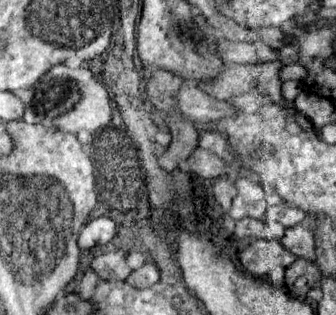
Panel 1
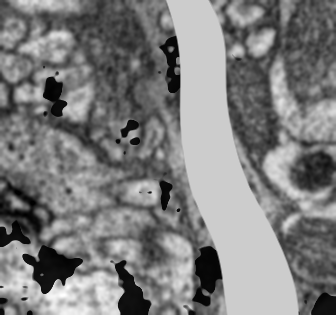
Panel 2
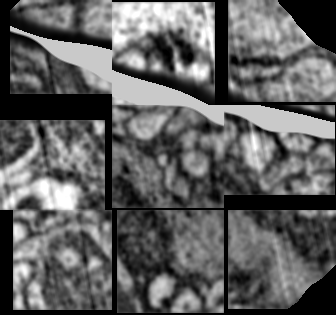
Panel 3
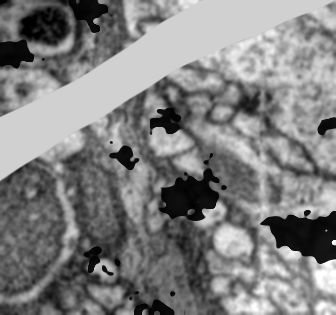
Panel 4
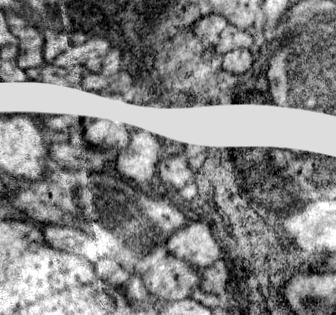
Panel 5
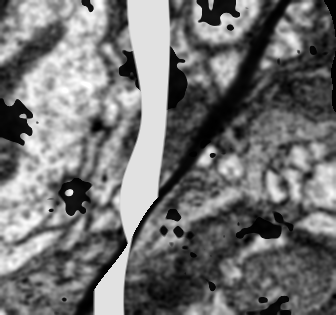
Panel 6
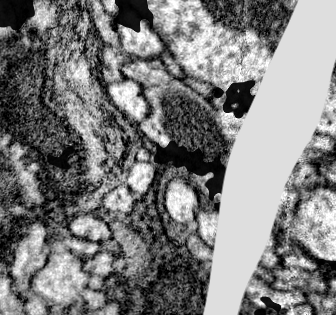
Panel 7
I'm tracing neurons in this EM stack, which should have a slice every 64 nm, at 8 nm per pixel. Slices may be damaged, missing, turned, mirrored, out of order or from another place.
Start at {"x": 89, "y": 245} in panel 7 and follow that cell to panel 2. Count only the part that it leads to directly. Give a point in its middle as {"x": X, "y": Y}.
{"x": 242, "y": 16}

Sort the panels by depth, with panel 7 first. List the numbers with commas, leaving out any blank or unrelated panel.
7, 6, 5, 4, 3, 2, 1

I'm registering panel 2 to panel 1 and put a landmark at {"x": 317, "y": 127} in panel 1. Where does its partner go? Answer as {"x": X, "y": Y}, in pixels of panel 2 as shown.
{"x": 5, "y": 186}

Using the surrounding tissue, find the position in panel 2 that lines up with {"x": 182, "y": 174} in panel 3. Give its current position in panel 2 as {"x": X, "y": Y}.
{"x": 150, "y": 129}

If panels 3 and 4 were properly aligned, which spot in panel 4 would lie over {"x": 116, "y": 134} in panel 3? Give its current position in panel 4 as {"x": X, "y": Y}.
{"x": 144, "y": 131}

